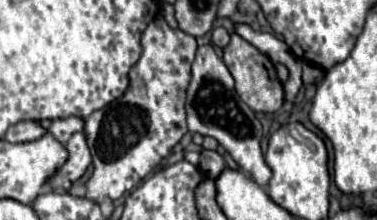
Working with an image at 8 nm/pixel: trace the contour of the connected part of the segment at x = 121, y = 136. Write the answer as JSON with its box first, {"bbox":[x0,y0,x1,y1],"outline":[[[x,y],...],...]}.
{"bbox":[84,16,194,202],"outline":[[[162,16],[148,24],[142,34],[142,56],[130,70],[130,86],[126,94],[86,118],[84,132],[94,164],[94,174],[86,186],[86,198],[96,202],[106,200],[106,196],[118,200],[156,170],[162,158],[166,158],[182,140],[188,132],[184,104],[194,54],[194,36],[182,30],[172,30]]]}

